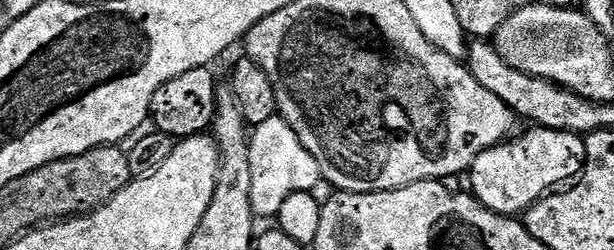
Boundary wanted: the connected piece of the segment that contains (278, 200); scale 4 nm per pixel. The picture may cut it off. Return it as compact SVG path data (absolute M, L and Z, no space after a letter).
M281 117L262 121L251 128L248 148L250 149L250 201L252 214L257 220L279 216L282 201L294 193L315 192L320 183L321 160L304 148L296 131Z

